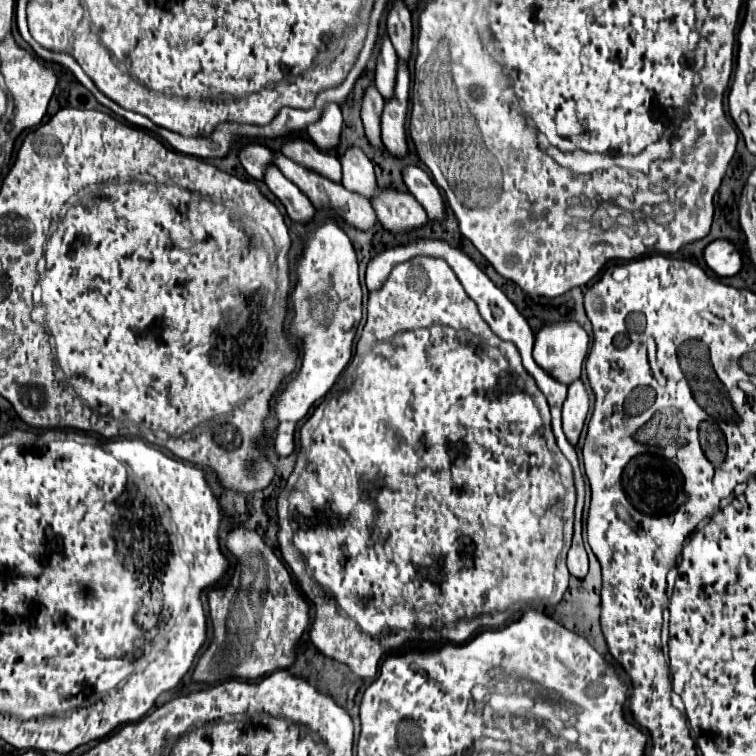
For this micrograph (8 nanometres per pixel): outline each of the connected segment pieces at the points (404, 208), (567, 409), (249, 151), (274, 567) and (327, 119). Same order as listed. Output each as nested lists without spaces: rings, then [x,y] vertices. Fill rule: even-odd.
[[[376,188],[370,198],[380,224],[390,232],[404,232],[426,224],[426,212],[410,192],[396,188]]]
[[[574,380],[568,386],[568,398],[564,402],[564,410],[562,410],[562,422],[564,422],[564,434],[568,436],[570,444],[576,446],[586,414],[588,414],[588,392],[584,388],[582,380]]]
[[[246,142],[238,148],[238,158],[244,166],[244,170],[256,178],[256,180],[262,180],[264,176],[264,166],[266,164],[272,164],[272,152],[270,148],[266,148],[264,144],[258,144],[258,142]]]
[[[244,528],[232,530],[228,534],[226,544],[228,544],[228,550],[232,552],[232,556],[236,558],[236,568],[234,568],[232,580],[226,588],[212,590],[208,594],[214,638],[194,668],[192,678],[198,682],[220,682],[220,680],[230,680],[230,678],[256,680],[256,678],[268,676],[276,670],[284,670],[284,668],[292,666],[294,646],[308,626],[308,604],[306,604],[300,588],[292,580],[290,572],[282,564],[282,560],[274,554],[274,550],[268,548],[256,532],[248,532]]]
[[[328,102],[324,106],[324,112],[320,120],[308,126],[310,140],[320,148],[320,150],[330,150],[338,144],[340,140],[340,128],[342,128],[342,112],[338,104]]]

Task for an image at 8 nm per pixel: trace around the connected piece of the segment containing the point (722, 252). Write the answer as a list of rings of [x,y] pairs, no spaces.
[[[726,240],[710,242],[706,246],[706,250],[704,250],[704,262],[720,278],[734,276],[742,268],[740,252],[730,242],[726,242]]]

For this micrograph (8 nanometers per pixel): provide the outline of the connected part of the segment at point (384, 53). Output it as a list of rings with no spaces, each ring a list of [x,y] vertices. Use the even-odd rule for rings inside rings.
[[[384,34],[380,54],[376,58],[376,78],[374,78],[374,84],[384,98],[392,96],[392,88],[396,80],[396,62],[398,62],[398,56],[392,48],[390,38]]]

